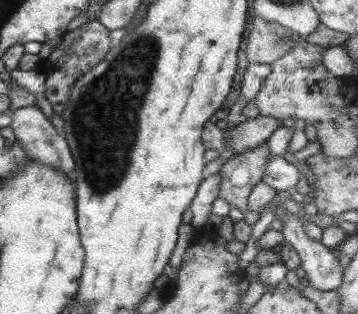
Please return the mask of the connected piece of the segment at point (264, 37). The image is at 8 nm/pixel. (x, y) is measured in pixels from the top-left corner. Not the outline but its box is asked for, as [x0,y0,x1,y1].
[246,16,303,65]

